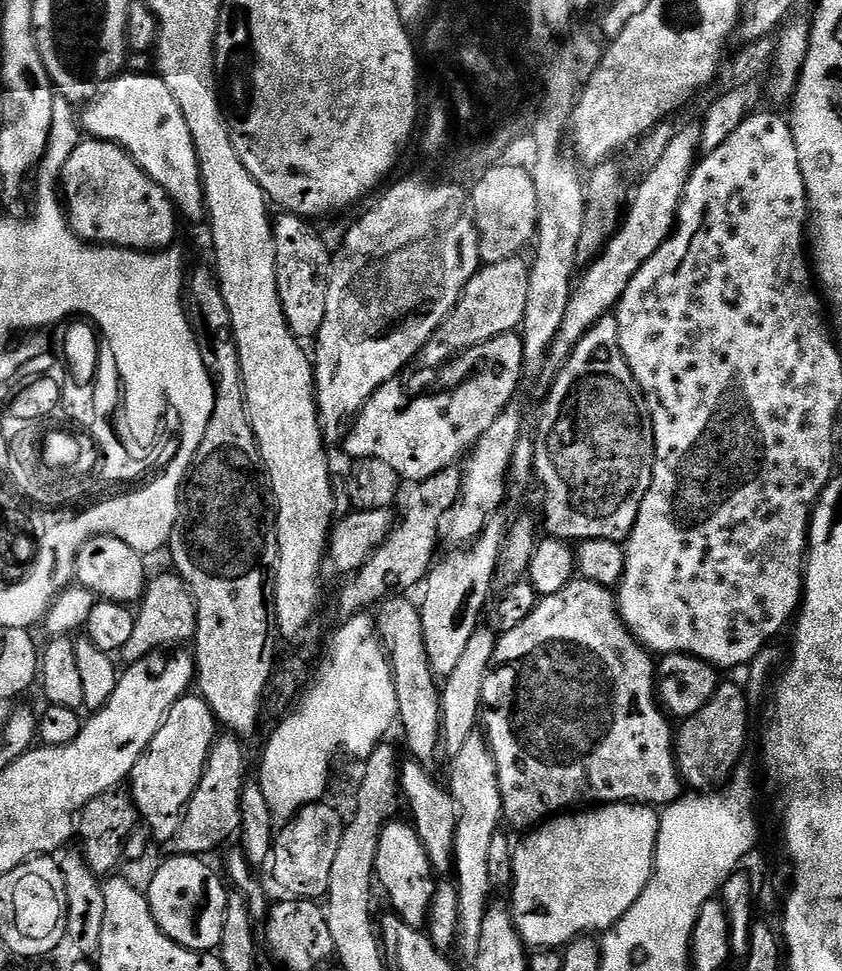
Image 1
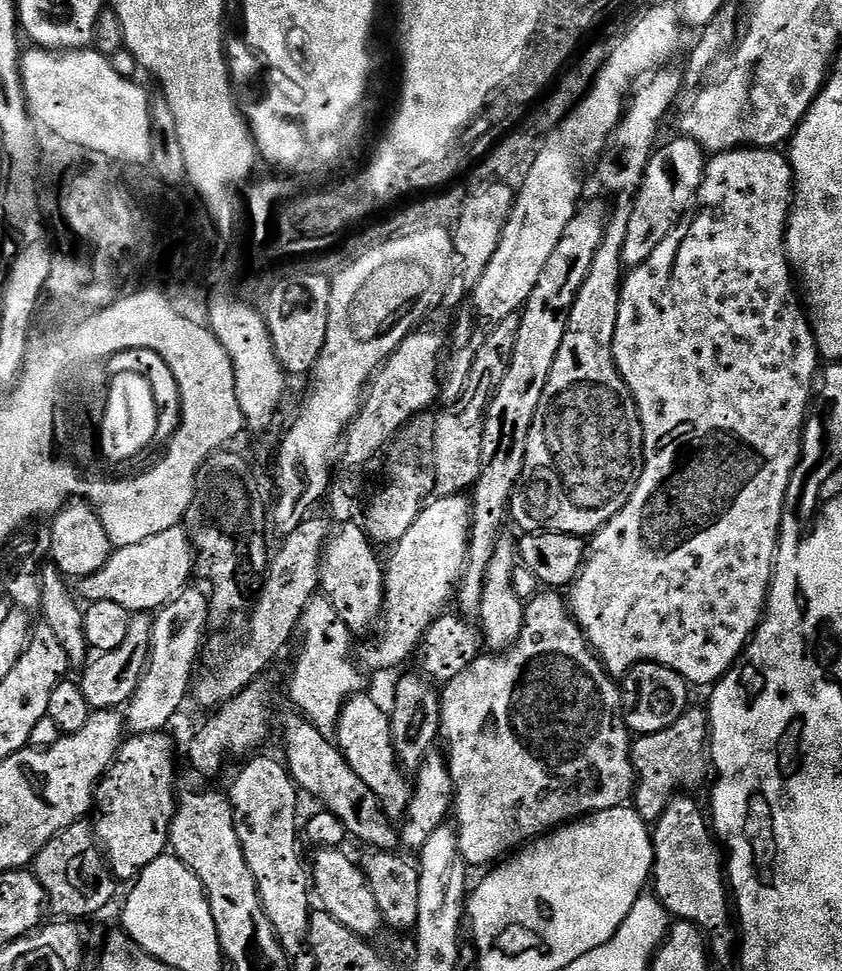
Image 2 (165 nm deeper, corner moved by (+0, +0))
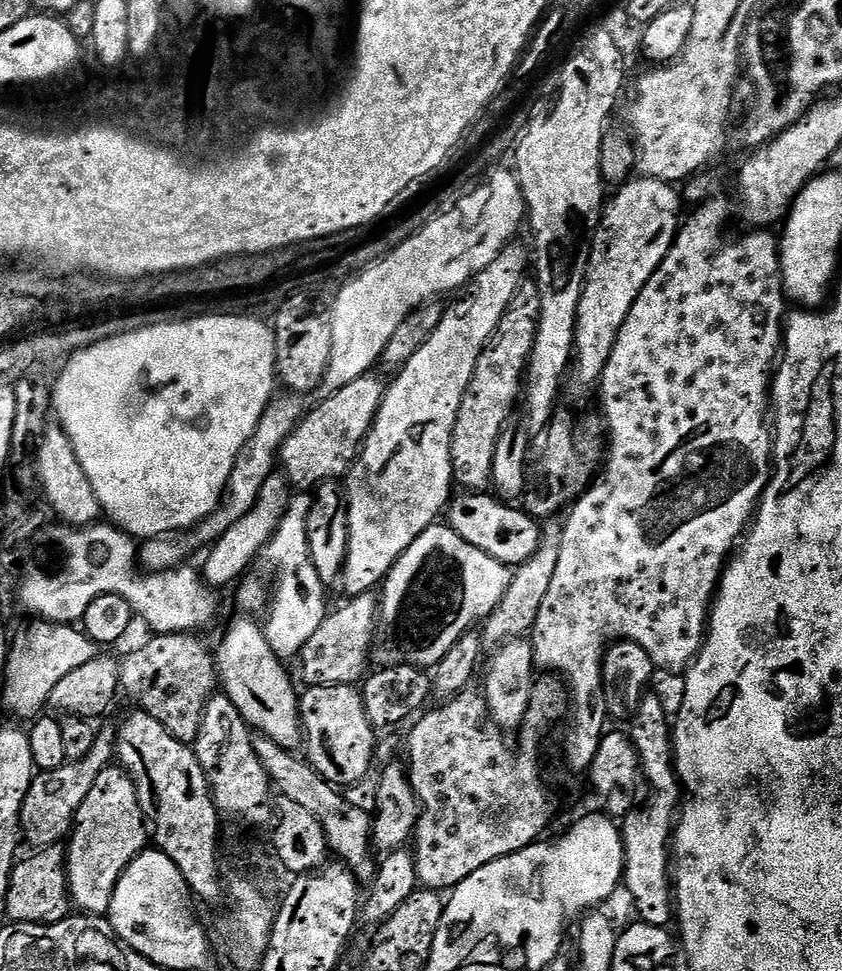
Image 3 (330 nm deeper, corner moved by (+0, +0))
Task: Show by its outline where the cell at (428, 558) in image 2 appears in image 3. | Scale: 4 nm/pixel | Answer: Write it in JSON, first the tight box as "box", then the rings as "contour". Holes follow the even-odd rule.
{"box":[298,594,378,686],"contour":[[[365,594],[363,596],[353,596],[343,601],[345,604],[340,609],[329,611],[328,617],[314,630],[314,635],[310,637],[310,642],[300,651],[298,665],[300,664],[299,679],[305,680],[308,686],[334,686],[335,684],[359,685],[361,681],[369,675],[370,657],[372,655],[372,645],[376,635],[376,622],[378,619],[378,600],[375,595]]]}

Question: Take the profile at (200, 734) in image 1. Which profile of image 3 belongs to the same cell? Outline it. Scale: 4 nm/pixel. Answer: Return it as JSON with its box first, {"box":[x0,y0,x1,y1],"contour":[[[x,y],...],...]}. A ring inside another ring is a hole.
{"box":[66,767,150,916],"contour":[[[123,767],[104,768],[102,774],[94,778],[94,787],[90,794],[86,794],[86,802],[82,802],[78,810],[76,823],[66,844],[71,903],[75,907],[77,904],[81,913],[104,916],[112,904],[120,875],[149,844],[150,824],[146,819],[146,810],[140,805],[135,780]]]}

